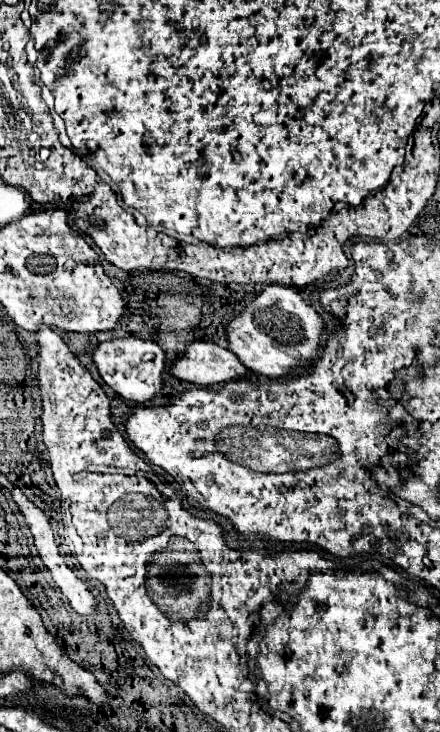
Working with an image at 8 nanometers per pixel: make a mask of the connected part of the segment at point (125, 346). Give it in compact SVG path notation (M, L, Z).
M138 337L128 339L112 339L104 341L94 351L94 363L102 375L102 379L124 399L146 403L152 401L164 387L164 369L166 369L166 353L156 341L144 341Z

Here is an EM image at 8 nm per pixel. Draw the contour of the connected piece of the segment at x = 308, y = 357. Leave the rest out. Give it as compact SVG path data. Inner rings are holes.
M268 285L230 325L228 349L248 365L250 371L268 379L282 379L300 363L318 359L318 341L324 333L324 319L306 303L294 289L282 285Z

